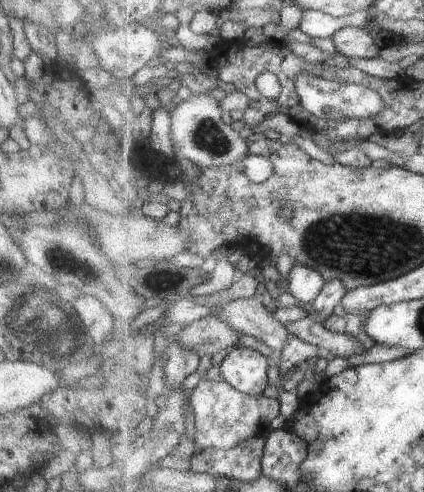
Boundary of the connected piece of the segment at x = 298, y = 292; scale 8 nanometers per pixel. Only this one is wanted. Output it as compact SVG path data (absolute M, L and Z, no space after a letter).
M293 263L289 277L289 295L299 304L311 304L325 288L326 280L310 266Z

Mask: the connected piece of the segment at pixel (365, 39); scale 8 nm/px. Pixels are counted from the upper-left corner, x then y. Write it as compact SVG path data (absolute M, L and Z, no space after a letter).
M347 26L332 36L336 48L346 57L375 58L379 57L379 47L376 45L376 34L371 29Z

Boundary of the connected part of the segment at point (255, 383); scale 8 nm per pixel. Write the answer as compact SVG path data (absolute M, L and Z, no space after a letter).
M236 347L220 364L221 379L243 394L261 396L269 385L272 359L247 347Z

